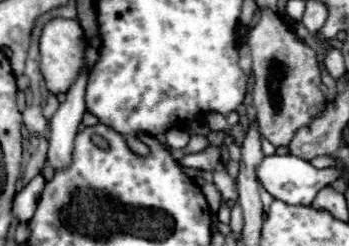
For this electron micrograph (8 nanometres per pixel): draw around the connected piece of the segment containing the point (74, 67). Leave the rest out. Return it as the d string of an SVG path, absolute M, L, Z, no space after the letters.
M53 18L45 24L41 34L41 74L45 76L47 88L51 94L67 92L69 86L77 80L77 74L85 68L85 32L77 20Z

